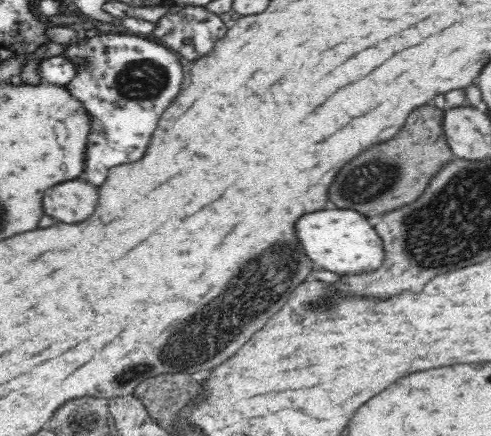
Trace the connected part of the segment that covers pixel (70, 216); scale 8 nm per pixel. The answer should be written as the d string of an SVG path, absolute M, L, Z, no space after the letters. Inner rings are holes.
M82 180L62 182L44 196L44 212L60 222L76 224L86 220L98 202L96 186Z

